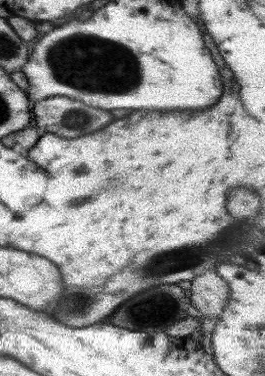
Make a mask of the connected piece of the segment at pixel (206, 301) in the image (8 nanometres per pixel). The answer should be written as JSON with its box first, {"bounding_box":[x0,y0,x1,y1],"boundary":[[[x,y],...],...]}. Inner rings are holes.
{"bounding_box":[190,269,229,319],"boundary":[[[214,269],[191,280],[190,301],[207,319],[218,318],[227,306],[229,284]]]}

